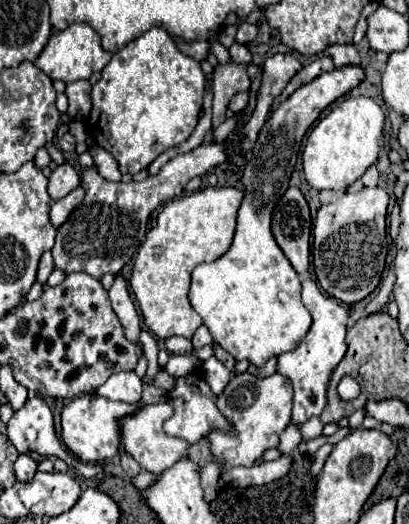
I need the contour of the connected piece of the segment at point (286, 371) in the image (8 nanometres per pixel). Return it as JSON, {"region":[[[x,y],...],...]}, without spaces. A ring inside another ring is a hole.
{"region":[[[305,278],[301,282],[301,300],[305,308],[313,316],[313,324],[307,332],[307,336],[299,342],[299,346],[293,352],[279,354],[277,372],[287,376],[293,387],[293,408],[291,420],[295,424],[307,422],[311,416],[319,417],[321,410],[327,404],[327,382],[333,372],[333,368],[341,362],[345,356],[347,344],[345,344],[345,330],[347,330],[347,310],[345,306],[335,300],[333,296],[327,296],[321,292],[321,288],[315,284],[315,280]]]}

